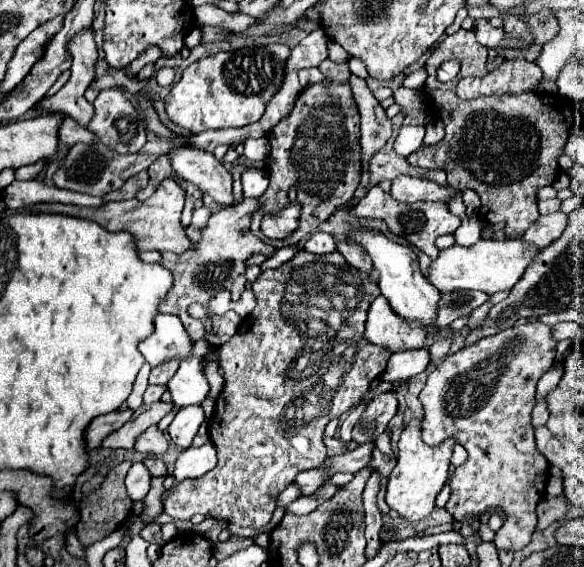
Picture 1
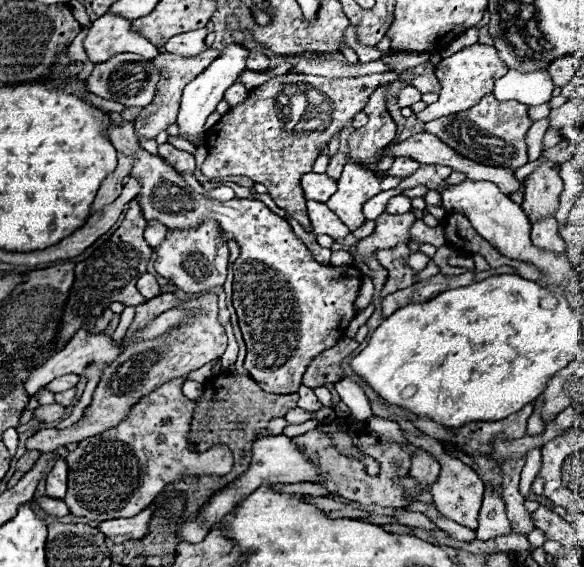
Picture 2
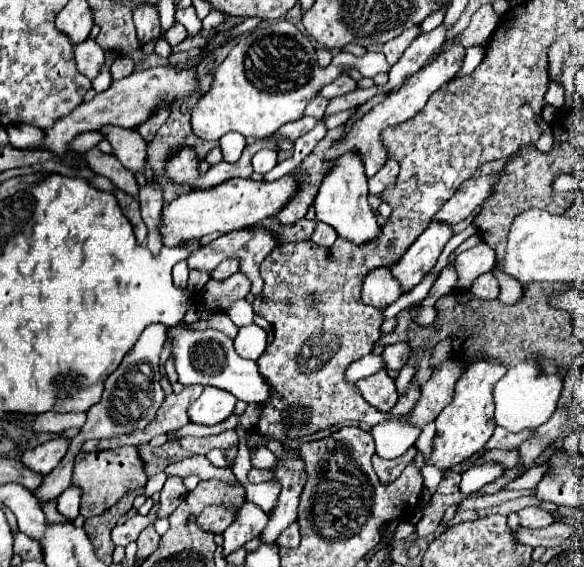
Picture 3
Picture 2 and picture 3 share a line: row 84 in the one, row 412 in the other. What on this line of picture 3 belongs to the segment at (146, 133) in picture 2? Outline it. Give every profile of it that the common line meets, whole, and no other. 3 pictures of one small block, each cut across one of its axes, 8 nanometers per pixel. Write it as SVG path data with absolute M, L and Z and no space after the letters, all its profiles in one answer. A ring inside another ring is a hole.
M186 386L180 394L166 396L156 418L144 428L144 434L140 434L140 430L136 430L126 436L114 436L114 438L106 438L106 440L88 440L88 442L84 442L82 450L96 452L96 450L108 450L108 448L116 448L116 446L140 446L140 444L148 444L158 434L176 432L178 428L188 424L186 406L190 406L200 394L202 394L202 386Z

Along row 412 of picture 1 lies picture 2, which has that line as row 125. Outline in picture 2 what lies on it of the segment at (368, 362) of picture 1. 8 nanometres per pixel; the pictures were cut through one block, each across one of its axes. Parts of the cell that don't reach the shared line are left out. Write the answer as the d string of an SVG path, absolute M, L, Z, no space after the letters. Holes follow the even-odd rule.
M292 72L274 76L250 90L242 104L230 108L206 132L208 158L200 172L206 178L248 176L250 180L264 184L278 208L284 208L306 230L312 230L300 178L312 172L314 160L322 154L322 148L330 142L332 134L340 132L358 112L362 112L372 92L394 80L394 72L344 80Z

